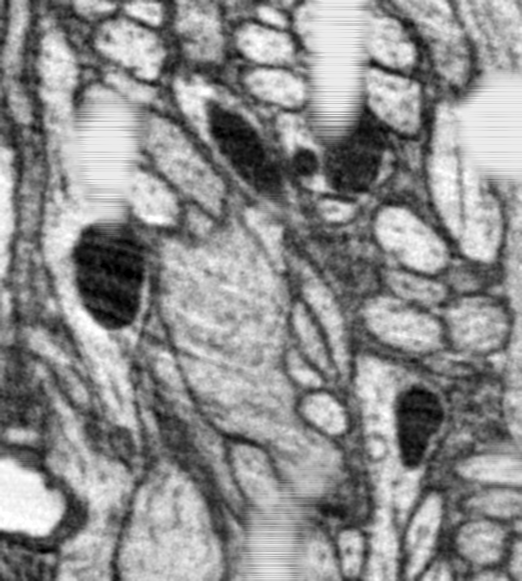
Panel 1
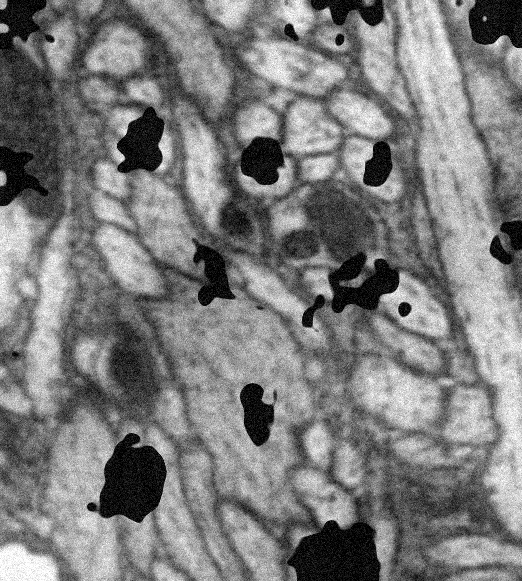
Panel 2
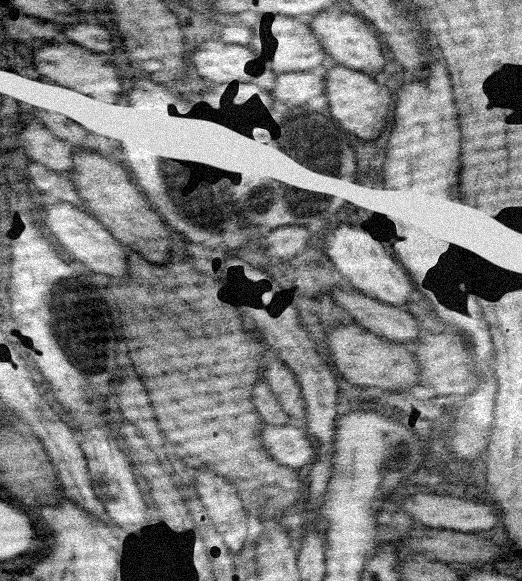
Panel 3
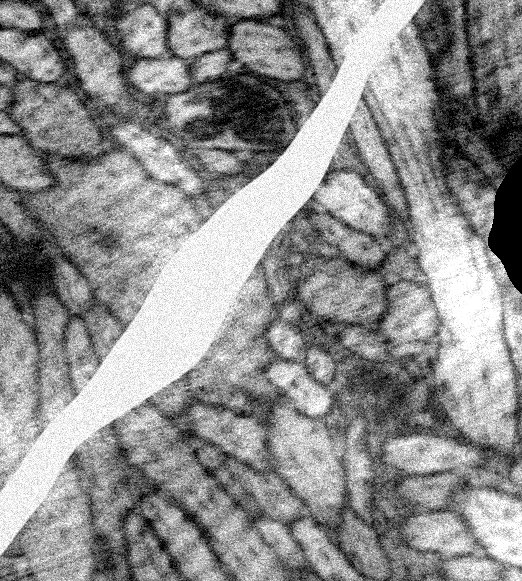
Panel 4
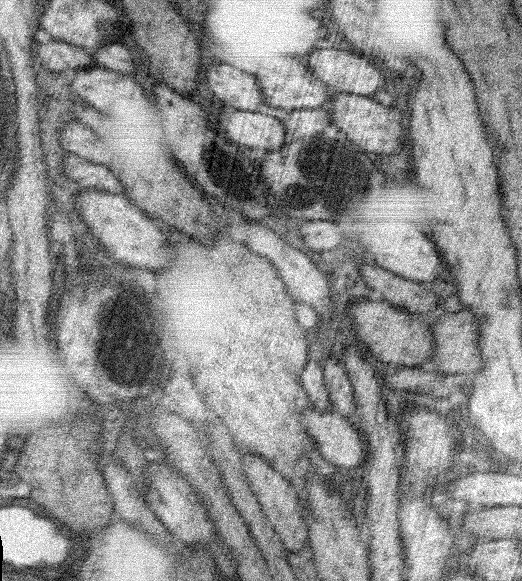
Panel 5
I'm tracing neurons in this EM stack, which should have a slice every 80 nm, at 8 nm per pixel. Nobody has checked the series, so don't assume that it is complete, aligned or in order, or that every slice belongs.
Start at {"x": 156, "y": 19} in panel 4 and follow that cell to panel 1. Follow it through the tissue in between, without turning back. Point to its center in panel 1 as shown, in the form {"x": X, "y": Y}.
{"x": 259, "y": 45}

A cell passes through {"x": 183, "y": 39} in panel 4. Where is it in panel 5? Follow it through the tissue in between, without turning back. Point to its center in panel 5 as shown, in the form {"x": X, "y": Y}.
{"x": 287, "y": 86}

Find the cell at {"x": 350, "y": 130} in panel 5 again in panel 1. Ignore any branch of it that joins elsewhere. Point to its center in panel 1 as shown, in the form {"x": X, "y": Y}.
{"x": 401, "y": 103}

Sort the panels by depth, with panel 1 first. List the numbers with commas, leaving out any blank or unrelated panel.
1, 3, 5, 2, 4

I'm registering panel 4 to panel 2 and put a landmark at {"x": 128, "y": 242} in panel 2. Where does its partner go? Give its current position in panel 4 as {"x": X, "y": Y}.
{"x": 22, "y": 150}

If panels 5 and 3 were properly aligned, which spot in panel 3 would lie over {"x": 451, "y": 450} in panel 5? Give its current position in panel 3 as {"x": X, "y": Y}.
{"x": 394, "y": 466}

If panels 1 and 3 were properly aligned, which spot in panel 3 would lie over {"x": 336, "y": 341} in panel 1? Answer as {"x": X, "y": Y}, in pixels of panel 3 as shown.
{"x": 312, "y": 381}

